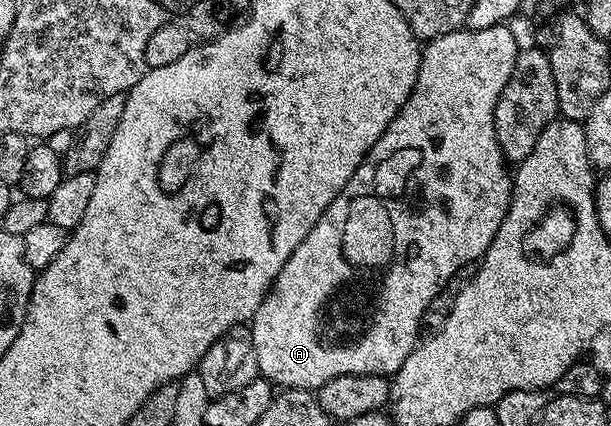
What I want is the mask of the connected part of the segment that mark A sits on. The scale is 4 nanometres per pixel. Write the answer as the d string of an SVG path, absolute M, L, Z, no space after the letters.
M508 24L488 27L486 30L471 30L461 28L451 34L439 35L430 40L421 50L421 62L419 63L419 75L415 79L415 87L403 103L399 115L391 119L387 131L371 147L371 151L359 163L355 175L347 179L347 187L339 191L339 195L323 211L319 223L311 227L307 239L291 251L291 259L283 263L283 271L273 280L273 286L265 294L259 311L252 319L251 340L258 359L258 371L260 376L270 381L275 387L281 389L308 389L316 391L323 383L335 379L339 375L379 375L389 377L397 373L399 367L411 355L411 351L419 344L419 335L422 332L420 319L428 311L428 305L447 282L456 276L460 269L472 266L480 262L485 253L491 247L495 239L495 231L503 223L507 215L509 205L513 201L513 178L510 166L507 164L495 135L495 103L507 87L511 79L511 71L515 67L515 59L518 55L515 35L511 35Z

